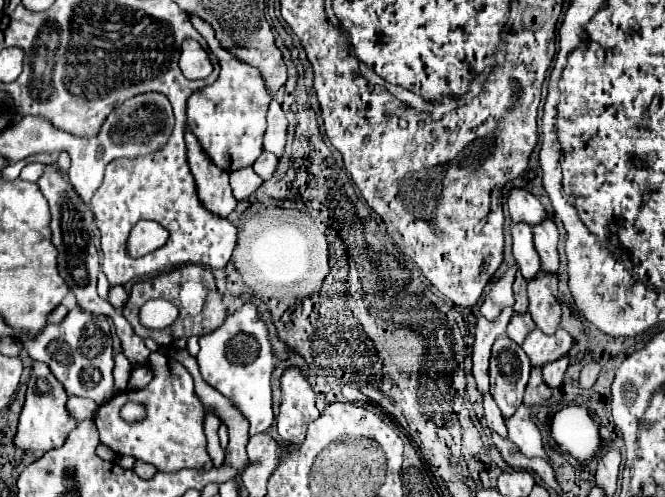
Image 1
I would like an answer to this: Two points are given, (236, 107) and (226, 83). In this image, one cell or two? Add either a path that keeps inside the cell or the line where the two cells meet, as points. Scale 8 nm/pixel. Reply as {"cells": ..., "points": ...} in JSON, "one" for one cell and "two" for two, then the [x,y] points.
{"cells":"one","points":[[232,107]]}

